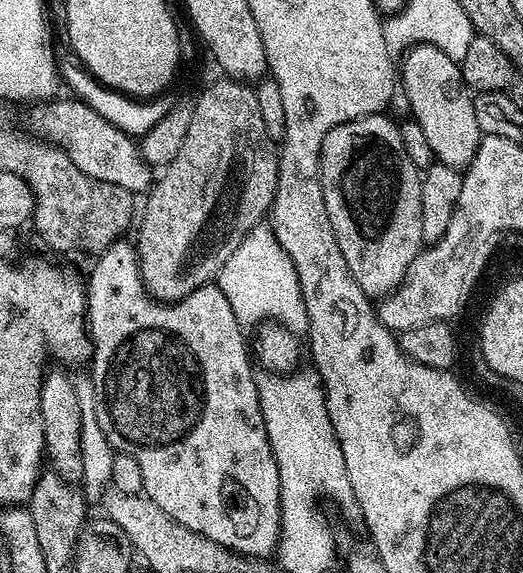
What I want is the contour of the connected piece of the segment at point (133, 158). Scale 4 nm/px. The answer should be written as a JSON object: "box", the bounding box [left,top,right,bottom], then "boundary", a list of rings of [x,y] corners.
{"box":[30,97,153,195],"boundary":[[[75,97],[68,98],[56,98],[42,105],[32,106],[35,108],[31,111],[30,130],[46,142],[60,147],[73,161],[73,165],[86,176],[93,177],[94,180],[109,181],[111,185],[129,189],[134,195],[146,192],[153,183],[153,169],[140,155],[136,140],[109,123],[84,101]]]}

